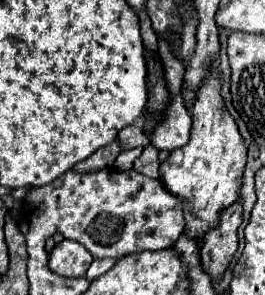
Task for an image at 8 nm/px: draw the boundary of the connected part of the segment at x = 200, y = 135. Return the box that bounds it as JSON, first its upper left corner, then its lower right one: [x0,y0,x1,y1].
[160,69,248,239]

